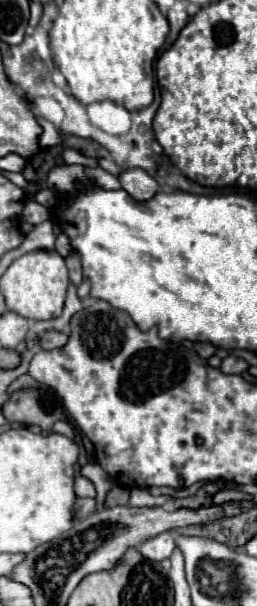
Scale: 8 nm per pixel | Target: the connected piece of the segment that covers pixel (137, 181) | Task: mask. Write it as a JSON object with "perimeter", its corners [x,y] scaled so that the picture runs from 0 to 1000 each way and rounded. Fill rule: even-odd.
{"perimeter":[[[510,277],[479,281],[455,297],[471,300],[471,310],[494,314],[525,330],[556,333],[572,327],[595,327],[619,317],[619,304],[595,290],[580,290],[556,277]]]}

